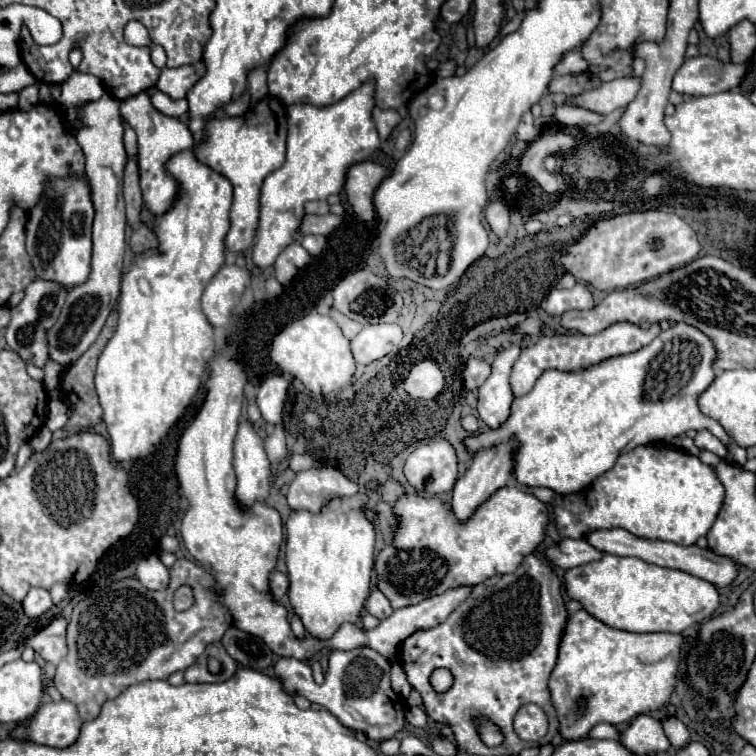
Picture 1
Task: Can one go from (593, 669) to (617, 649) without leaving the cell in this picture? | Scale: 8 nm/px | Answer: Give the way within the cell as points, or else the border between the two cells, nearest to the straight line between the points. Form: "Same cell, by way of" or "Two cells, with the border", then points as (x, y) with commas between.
Same cell, by way of (609, 667)

